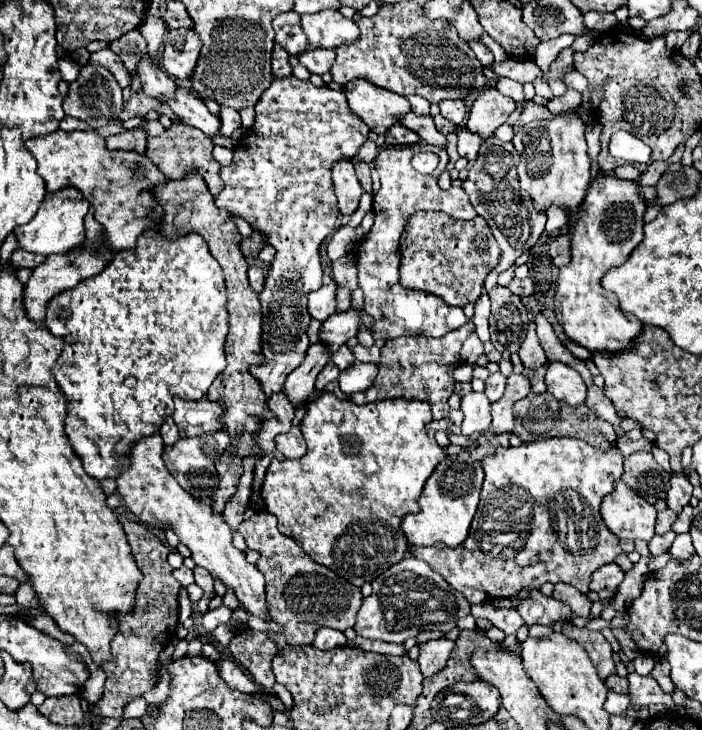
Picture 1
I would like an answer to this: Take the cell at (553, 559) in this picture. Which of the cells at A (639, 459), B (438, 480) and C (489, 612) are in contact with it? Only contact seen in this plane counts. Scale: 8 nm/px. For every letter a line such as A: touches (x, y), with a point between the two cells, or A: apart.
A: touches (623, 467)
B: touches (470, 524)
C: touches (482, 602)

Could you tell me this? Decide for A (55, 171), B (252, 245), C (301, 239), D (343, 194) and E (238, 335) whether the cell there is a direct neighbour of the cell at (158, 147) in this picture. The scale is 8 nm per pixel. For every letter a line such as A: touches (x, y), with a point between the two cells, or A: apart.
A: touches (156, 165)
B: apart
C: touches (221, 182)
D: apart
E: touches (200, 175)

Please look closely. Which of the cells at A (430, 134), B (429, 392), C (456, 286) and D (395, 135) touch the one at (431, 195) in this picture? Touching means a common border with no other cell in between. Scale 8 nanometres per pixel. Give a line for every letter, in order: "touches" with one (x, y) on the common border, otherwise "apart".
A: touches (432, 144)
B: touches (427, 336)
C: touches (400, 256)
D: touches (402, 146)

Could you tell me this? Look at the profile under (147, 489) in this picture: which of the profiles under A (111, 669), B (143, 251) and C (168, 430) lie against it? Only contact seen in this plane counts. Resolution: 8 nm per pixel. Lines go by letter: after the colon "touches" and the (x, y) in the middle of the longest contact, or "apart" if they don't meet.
A: touches (141, 521)
B: touches (131, 449)
C: touches (162, 439)

